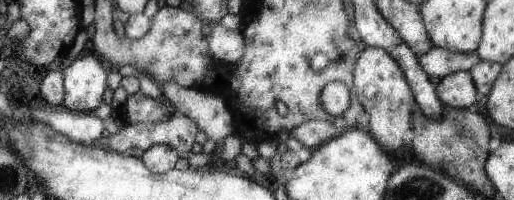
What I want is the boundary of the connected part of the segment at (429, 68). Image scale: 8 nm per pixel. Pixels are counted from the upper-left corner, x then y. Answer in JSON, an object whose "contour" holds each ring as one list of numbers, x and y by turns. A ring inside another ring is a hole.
{"contour":[[435,46,418,57,423,71,429,77,438,77,439,79,458,71,469,71,480,60,476,52,459,53]]}

